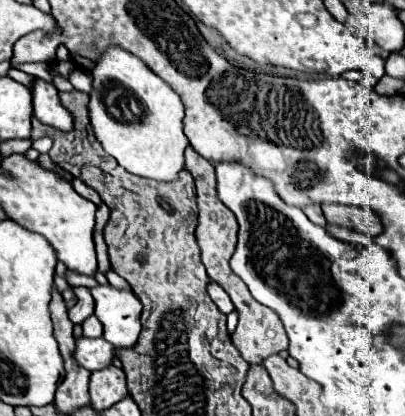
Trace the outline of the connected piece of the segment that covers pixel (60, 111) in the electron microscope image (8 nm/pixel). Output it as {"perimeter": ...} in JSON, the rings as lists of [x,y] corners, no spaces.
{"perimeter":[[[33,77],[31,93],[33,93],[33,113],[35,117],[57,129],[71,129],[71,113],[59,105],[59,93],[47,93],[47,89],[55,89],[51,83]]]}

